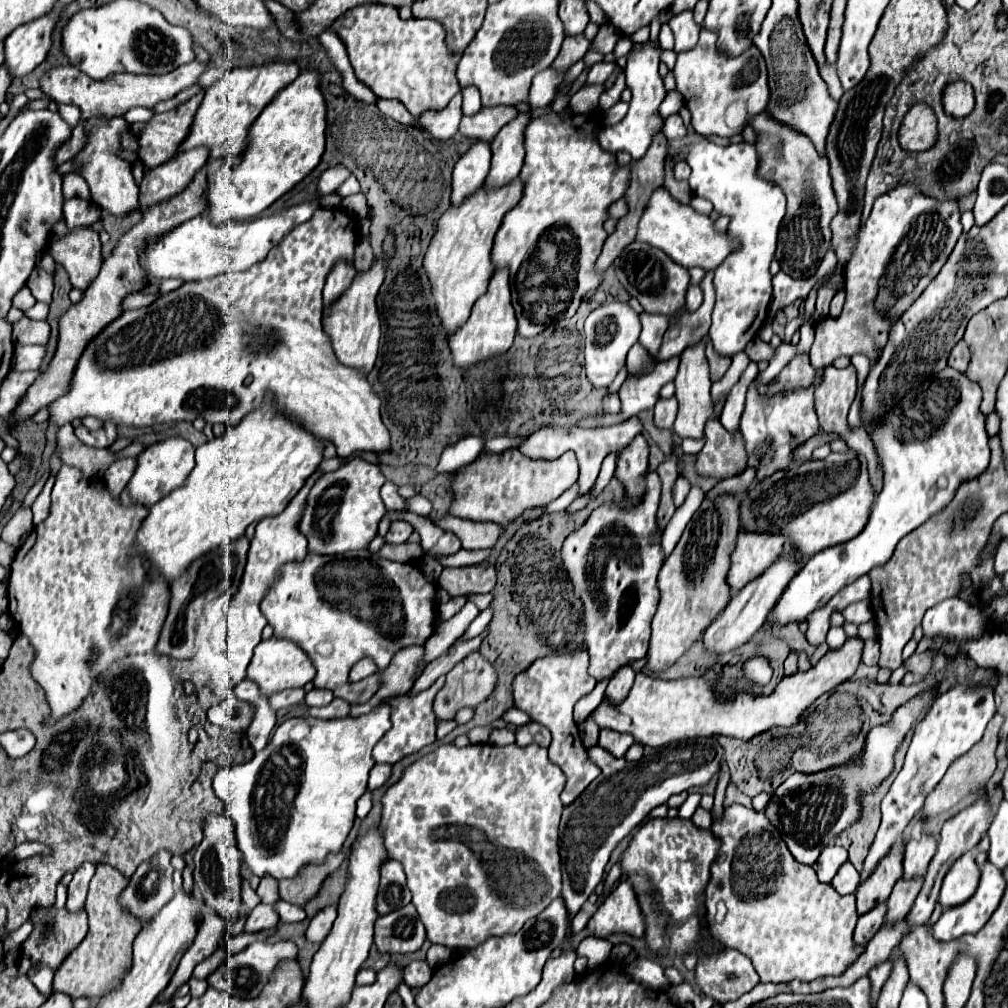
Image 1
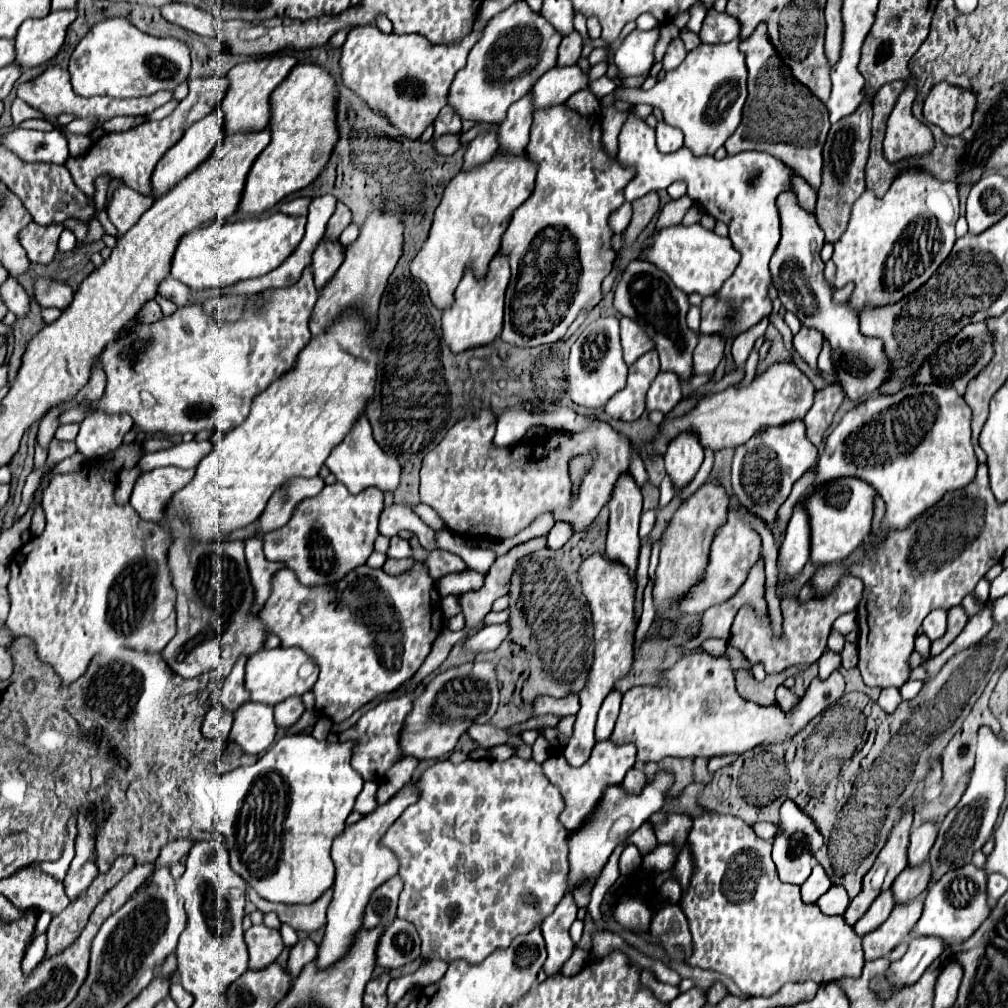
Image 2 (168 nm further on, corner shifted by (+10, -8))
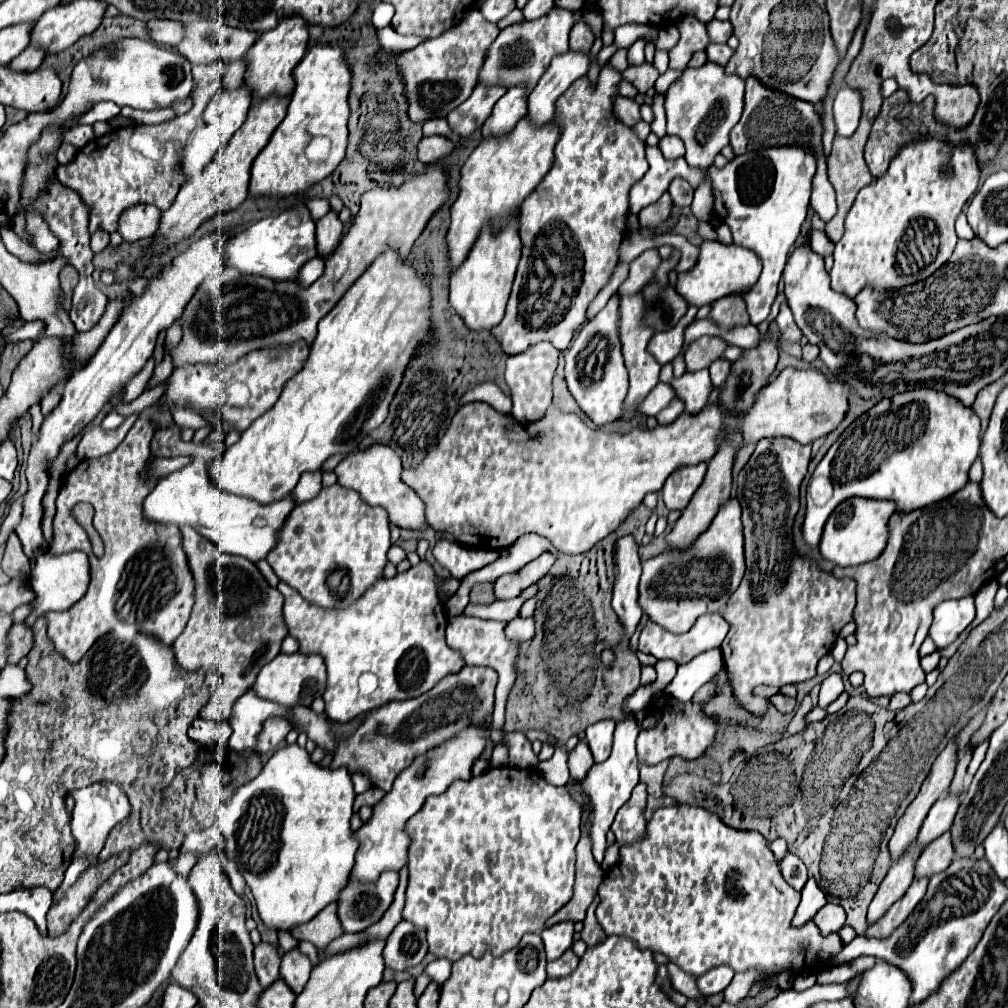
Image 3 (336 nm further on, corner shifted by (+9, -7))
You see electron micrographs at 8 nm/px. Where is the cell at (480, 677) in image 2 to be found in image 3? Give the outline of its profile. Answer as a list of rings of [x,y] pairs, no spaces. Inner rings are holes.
[[[465,666],[459,674],[445,676],[445,680],[441,680],[441,684],[437,684],[437,688],[433,688],[433,692],[427,692],[425,696],[385,704],[369,712],[369,716],[365,716],[357,730],[349,738],[339,742],[335,734],[331,734],[327,714],[315,714],[311,708],[293,708],[293,718],[309,736],[309,740],[313,740],[327,754],[333,754],[329,768],[345,766],[349,768],[349,774],[367,774],[375,788],[389,792],[397,774],[403,772],[415,756],[425,754],[429,748],[443,744],[449,736],[457,734],[465,726],[481,722],[493,714],[495,684],[497,672],[493,672],[491,668]]]

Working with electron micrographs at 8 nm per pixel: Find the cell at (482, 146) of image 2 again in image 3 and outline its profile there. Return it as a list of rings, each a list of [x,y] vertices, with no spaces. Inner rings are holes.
[[[523,84],[511,86],[507,94],[497,100],[491,116],[487,118],[487,124],[481,128],[483,138],[493,136],[493,134],[501,136],[513,130],[513,126],[527,114],[527,96],[529,94]]]

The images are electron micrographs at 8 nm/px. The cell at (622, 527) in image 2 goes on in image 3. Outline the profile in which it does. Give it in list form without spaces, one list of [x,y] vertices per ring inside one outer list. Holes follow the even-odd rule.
[[[623,536],[615,548],[615,588],[613,610],[625,628],[625,638],[631,638],[643,616],[637,608],[637,584],[641,576],[641,560],[633,536]]]

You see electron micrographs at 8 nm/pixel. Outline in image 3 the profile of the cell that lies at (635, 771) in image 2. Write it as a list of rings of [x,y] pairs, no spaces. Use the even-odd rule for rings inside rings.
[[[637,784],[629,802],[619,808],[615,822],[611,826],[619,846],[631,844],[643,836],[643,832],[645,832],[645,816],[643,816],[645,798],[647,798],[645,784]]]

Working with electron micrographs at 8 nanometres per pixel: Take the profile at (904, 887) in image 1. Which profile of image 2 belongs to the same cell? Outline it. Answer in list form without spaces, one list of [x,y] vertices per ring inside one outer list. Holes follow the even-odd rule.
[[[928,861],[920,867],[906,867],[892,883],[894,903],[906,905],[920,897],[928,887]]]

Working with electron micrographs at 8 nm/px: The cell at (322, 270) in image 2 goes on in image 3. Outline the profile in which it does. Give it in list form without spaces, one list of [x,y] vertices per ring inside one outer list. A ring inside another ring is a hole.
[[[333,210],[327,212],[321,220],[317,220],[317,250],[321,258],[327,258],[329,254],[333,254],[333,250],[341,240],[341,230],[343,230],[343,224],[337,212]]]

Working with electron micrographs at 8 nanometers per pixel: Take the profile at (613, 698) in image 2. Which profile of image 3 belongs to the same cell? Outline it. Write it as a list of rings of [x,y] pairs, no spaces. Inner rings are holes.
[[[603,720],[587,728],[585,742],[589,744],[589,750],[595,762],[603,762],[609,758],[611,744],[613,744],[613,732],[615,732],[613,720]]]

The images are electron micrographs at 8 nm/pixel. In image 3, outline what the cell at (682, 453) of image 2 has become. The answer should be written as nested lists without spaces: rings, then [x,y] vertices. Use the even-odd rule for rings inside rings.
[[[701,462],[697,466],[679,468],[677,472],[673,472],[673,476],[669,476],[669,480],[663,486],[665,506],[669,510],[679,510],[679,512],[685,510],[685,506],[693,498],[695,490],[701,486],[705,470],[707,470],[707,464]]]

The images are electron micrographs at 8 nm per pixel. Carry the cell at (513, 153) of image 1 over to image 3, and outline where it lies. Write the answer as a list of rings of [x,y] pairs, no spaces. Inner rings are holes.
[[[565,52],[553,58],[551,66],[547,68],[545,76],[537,82],[533,92],[529,94],[529,112],[527,118],[531,118],[537,126],[551,122],[555,116],[555,102],[557,98],[581,76],[585,76],[589,70],[589,52]]]

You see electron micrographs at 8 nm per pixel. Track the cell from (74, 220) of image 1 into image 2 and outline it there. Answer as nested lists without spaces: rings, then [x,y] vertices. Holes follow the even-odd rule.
[[[70,229],[62,231],[60,241],[58,241],[58,249],[60,249],[60,251],[70,251],[70,249],[74,249],[74,245],[76,245],[76,235],[74,235],[74,231],[70,231]]]

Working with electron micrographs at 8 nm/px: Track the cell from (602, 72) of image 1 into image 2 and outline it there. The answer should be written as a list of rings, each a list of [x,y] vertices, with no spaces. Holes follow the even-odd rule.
[[[604,75],[604,77],[600,77],[600,79],[592,79],[592,81],[588,83],[588,89],[600,99],[600,97],[612,93],[612,91],[616,89],[616,83]]]

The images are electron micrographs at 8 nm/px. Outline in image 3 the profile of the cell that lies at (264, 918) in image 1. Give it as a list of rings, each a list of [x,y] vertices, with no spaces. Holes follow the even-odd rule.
[[[265,942],[255,946],[255,972],[263,988],[269,988],[275,980],[279,980],[279,964],[281,954],[275,946]]]

